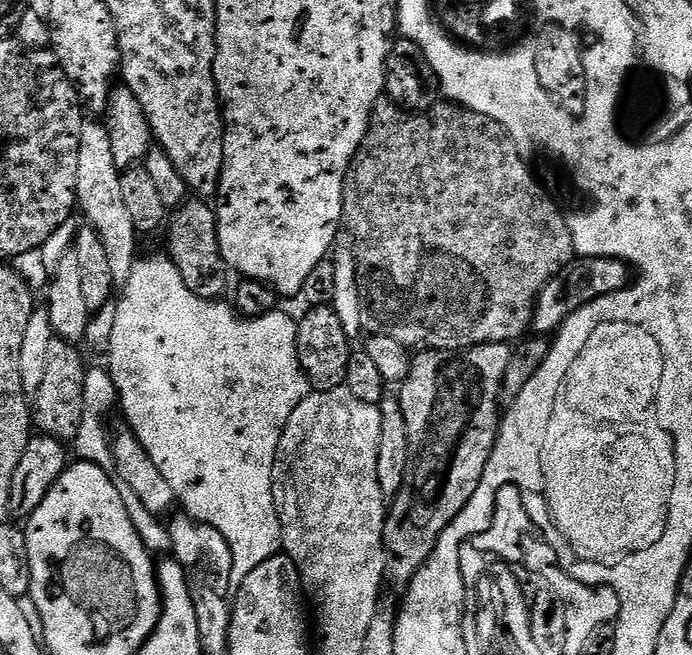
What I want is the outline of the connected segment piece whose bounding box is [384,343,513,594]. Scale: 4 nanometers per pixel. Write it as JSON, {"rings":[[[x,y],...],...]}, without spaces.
{"rings":[[[511,343],[479,344],[473,348],[463,350],[420,350],[412,357],[410,374],[398,388],[398,399],[402,406],[402,414],[406,417],[406,431],[408,431],[410,437],[410,458],[406,466],[406,482],[402,482],[402,490],[391,501],[384,522],[384,570],[387,583],[389,585],[393,584],[398,590],[397,593],[403,594],[407,592],[414,574],[418,574],[418,570],[422,570],[422,566],[432,557],[432,550],[436,547],[442,530],[446,530],[446,526],[450,526],[450,522],[454,522],[454,518],[458,518],[458,514],[462,514],[462,510],[470,502],[470,498],[474,498],[474,490],[478,490],[478,486],[482,482],[482,474],[490,462],[490,454],[497,444],[496,439],[500,433],[502,423],[502,408],[500,412],[502,382],[506,378],[506,368],[510,366],[512,349],[513,345]]]}

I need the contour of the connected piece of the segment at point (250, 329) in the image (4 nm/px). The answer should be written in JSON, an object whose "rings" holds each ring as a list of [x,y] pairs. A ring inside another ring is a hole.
{"rings":[[[161,258],[161,260],[144,260],[137,259],[134,270],[130,270],[130,278],[122,285],[124,292],[115,301],[117,313],[115,315],[114,330],[111,331],[111,339],[109,350],[106,353],[108,359],[108,368],[112,371],[112,376],[104,368],[88,368],[86,374],[86,386],[84,387],[84,413],[82,414],[82,426],[78,426],[78,434],[74,441],[74,447],[81,461],[86,464],[96,464],[100,468],[111,469],[114,465],[114,454],[112,453],[112,442],[110,439],[110,428],[104,423],[108,420],[108,411],[116,404],[116,392],[120,395],[120,408],[124,411],[127,427],[132,429],[132,433],[138,438],[138,442],[142,442],[142,450],[146,450],[146,454],[150,454],[150,462],[154,462],[154,466],[158,466],[162,478],[166,478],[166,482],[170,482],[170,490],[174,490],[179,507],[187,515],[193,516],[195,520],[202,524],[208,524],[214,530],[218,530],[222,534],[222,538],[226,538],[226,542],[232,551],[232,575],[230,577],[233,585],[239,586],[246,578],[246,574],[250,574],[250,570],[254,570],[254,566],[262,566],[262,562],[266,562],[266,558],[277,555],[281,551],[280,543],[280,519],[276,513],[276,503],[274,502],[274,494],[272,493],[272,467],[276,461],[276,451],[278,450],[278,442],[282,438],[282,430],[286,426],[286,422],[290,422],[290,414],[294,414],[294,410],[308,395],[310,389],[308,380],[304,376],[302,366],[298,362],[298,354],[296,353],[296,326],[297,321],[291,320],[283,310],[277,310],[259,316],[253,320],[241,318],[235,307],[231,303],[224,304],[220,300],[203,300],[198,298],[198,294],[194,294],[194,290],[190,290],[186,286],[186,282],[182,282],[182,274],[178,274],[178,270],[173,266],[171,260]]]}

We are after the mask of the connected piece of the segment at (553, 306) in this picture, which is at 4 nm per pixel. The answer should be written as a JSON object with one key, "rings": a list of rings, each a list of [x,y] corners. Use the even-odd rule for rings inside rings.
{"rings":[[[581,256],[567,264],[556,277],[540,291],[536,300],[536,311],[532,317],[532,328],[540,334],[552,334],[564,323],[574,310],[593,304],[606,294],[614,294],[627,288],[630,283],[629,265],[623,260],[609,256]]]}

